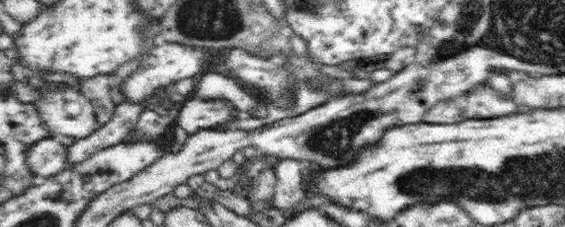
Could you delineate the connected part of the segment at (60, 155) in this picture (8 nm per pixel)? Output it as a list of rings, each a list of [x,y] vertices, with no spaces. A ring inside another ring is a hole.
[[[48,137],[32,143],[26,153],[26,164],[34,174],[54,177],[71,165],[66,155],[66,146],[61,144],[60,138]]]

